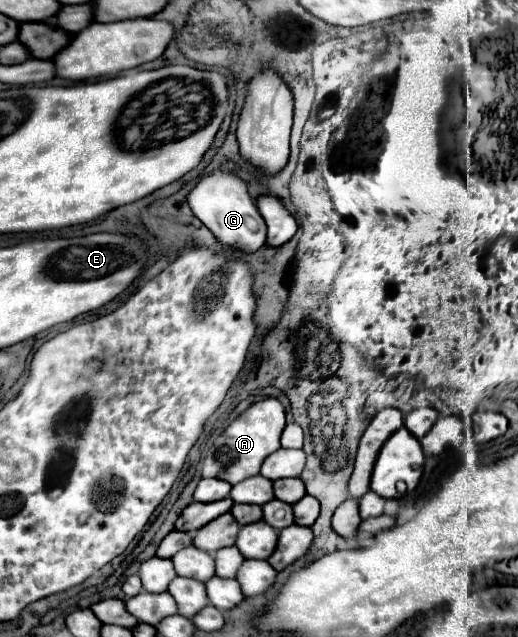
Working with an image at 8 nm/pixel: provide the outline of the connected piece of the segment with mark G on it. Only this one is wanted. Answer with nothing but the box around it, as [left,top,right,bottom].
[189,173,265,253]

